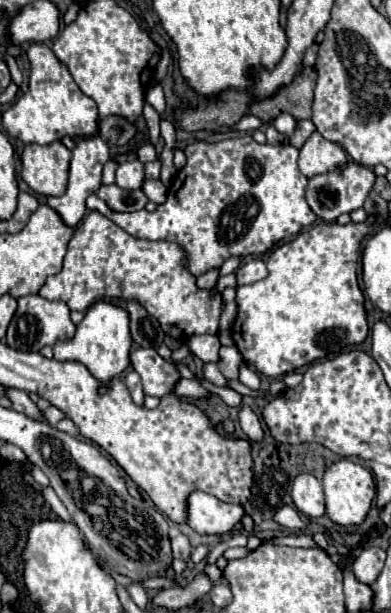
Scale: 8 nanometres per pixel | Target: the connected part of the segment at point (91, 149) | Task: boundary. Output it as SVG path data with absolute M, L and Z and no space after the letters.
M99 134L90 137L74 137L73 143L75 143L75 147L71 151L73 157L71 157L71 171L69 171L69 187L67 187L65 195L61 195L61 197L47 197L47 205L59 213L59 217L63 219L63 223L67 227L77 227L81 223L81 219L87 211L85 199L101 187L101 171L110 157L109 147Z

